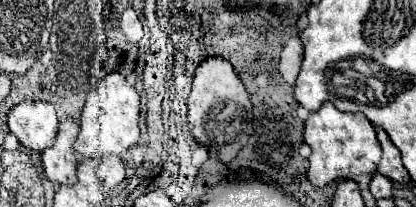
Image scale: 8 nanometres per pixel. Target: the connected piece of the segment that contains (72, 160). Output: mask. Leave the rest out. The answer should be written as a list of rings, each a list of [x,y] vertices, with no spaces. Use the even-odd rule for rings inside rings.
[[[62,118],[54,146],[42,154],[44,176],[56,186],[70,186],[76,180],[76,164],[78,164],[74,152],[76,136],[78,136],[78,122]]]

